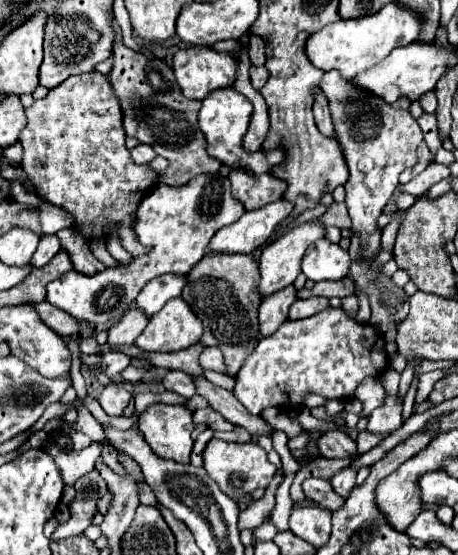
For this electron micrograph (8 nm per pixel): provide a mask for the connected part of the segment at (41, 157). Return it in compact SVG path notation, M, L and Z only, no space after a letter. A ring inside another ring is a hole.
M98 71L68 77L62 85L54 87L44 99L34 101L34 105L26 109L26 117L28 125L22 129L18 141L24 147L22 169L32 181L36 195L42 201L52 203L70 213L74 219L72 227L74 233L84 237L88 243L106 239L106 235L110 235L116 229L122 247L132 257L144 255L148 247L136 241L134 221L142 197L152 189L158 175L150 165L138 165L132 161L130 149L124 143L126 141L126 133L122 127L124 113L120 107L120 99L116 97L108 77Z

